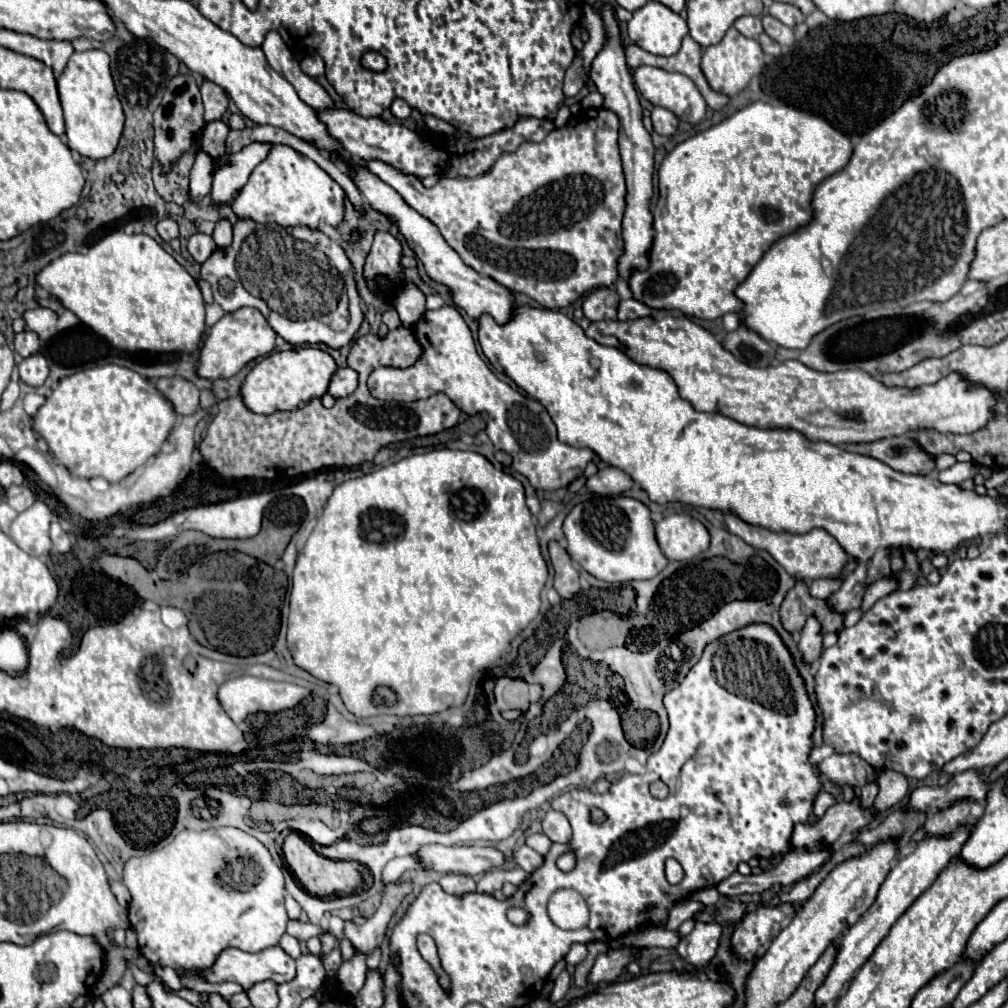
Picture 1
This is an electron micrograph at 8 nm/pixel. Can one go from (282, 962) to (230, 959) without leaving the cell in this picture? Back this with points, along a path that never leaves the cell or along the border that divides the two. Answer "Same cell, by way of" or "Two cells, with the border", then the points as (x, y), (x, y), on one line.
Same cell, by way of (263, 961)

